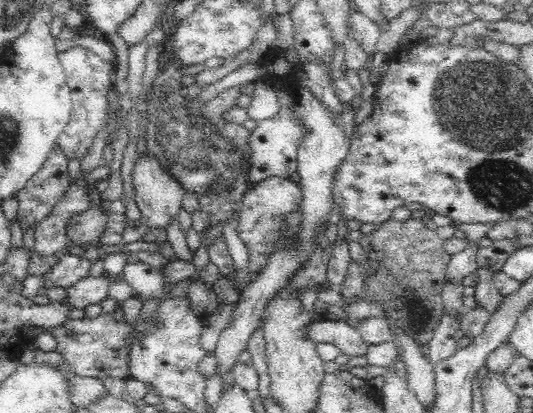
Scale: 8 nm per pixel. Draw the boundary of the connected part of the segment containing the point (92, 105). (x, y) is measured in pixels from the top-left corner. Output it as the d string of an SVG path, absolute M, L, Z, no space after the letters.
M72 46L69 50L60 53L59 62L62 64L67 85L71 90L73 110L69 124L60 134L56 145L67 155L69 162L84 158L89 153L95 136L106 127L109 118L109 104L106 96L113 88L115 66L82 46Z

